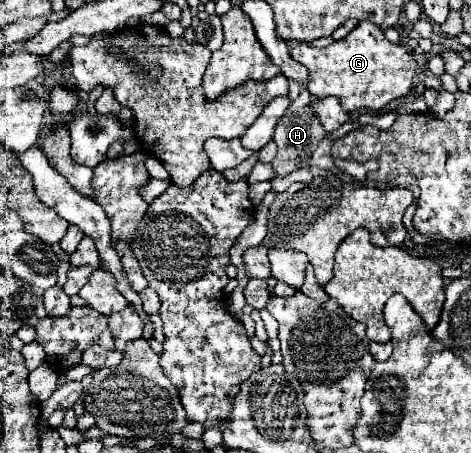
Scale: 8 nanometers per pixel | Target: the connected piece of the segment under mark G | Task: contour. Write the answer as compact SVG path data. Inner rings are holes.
M367 20L359 22L353 32L327 48L315 48L301 42L291 50L291 56L309 70L309 92L315 98L339 98L343 110L347 112L379 112L391 100L407 96L417 74L417 62L413 54L409 54L401 44L389 42L383 36L383 30Z

